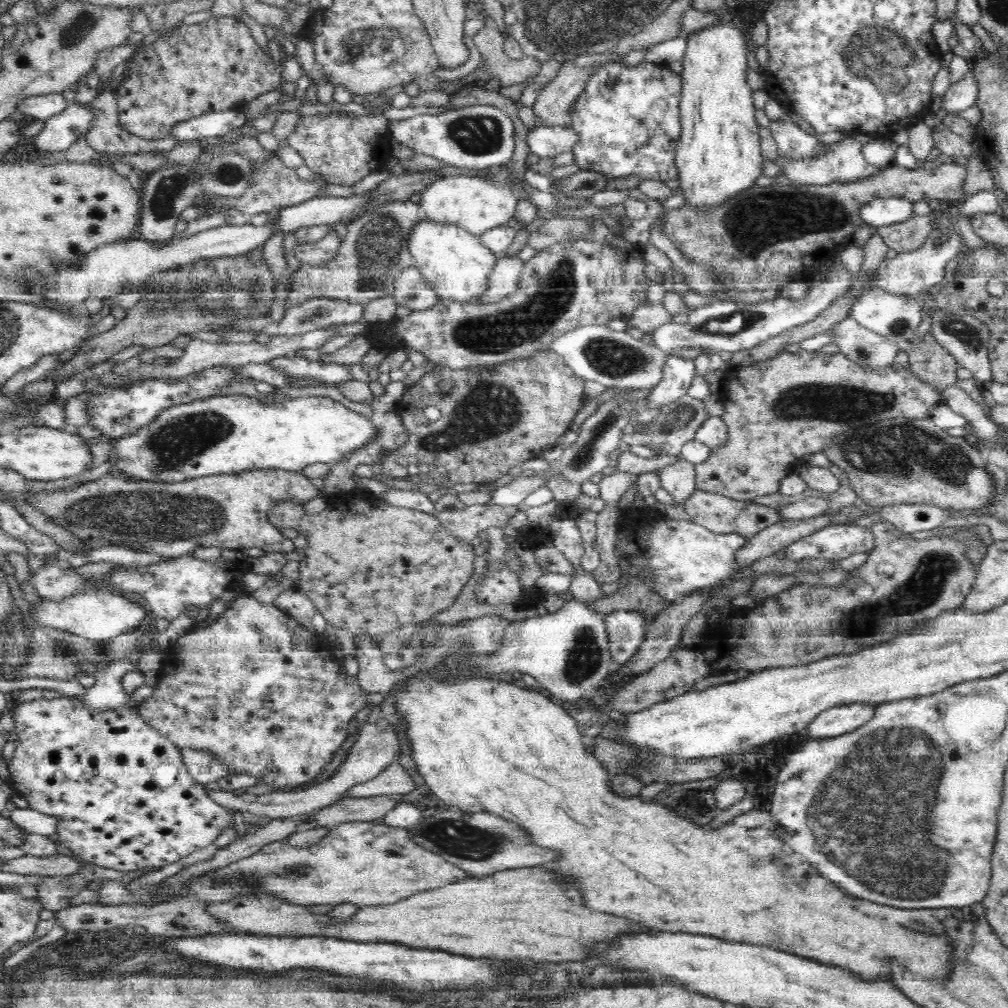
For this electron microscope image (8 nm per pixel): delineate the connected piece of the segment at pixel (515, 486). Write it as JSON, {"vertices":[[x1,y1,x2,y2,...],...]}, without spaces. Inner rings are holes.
{"vertices":[[521,476,496,489,492,493,491,503,496,506,522,506,523,500,540,487,548,487,543,476]]}

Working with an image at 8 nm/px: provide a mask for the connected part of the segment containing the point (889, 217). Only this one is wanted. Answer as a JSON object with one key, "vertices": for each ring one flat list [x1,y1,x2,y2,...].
{"vertices":[[875,198,860,207,860,218,870,226,890,226,914,216,914,202,907,198]]}

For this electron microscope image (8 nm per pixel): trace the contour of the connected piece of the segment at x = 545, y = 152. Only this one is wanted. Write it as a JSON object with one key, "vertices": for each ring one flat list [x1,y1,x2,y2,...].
{"vertices":[[540,126,530,130,526,142,530,152,541,158,554,158,560,152,570,152,578,142,578,134,566,126]]}

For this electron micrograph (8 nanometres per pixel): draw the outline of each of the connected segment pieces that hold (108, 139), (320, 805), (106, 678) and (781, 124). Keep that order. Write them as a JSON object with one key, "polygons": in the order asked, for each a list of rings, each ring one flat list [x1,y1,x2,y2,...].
{"polygons":[[[105,89,98,92,94,100,88,105,90,105,92,111,94,111,94,116,92,116,94,120,92,120,92,124,88,126,85,140,90,145,90,148,93,148,96,152,106,152,106,154,116,154,120,156,136,154,137,152,169,152,174,146,184,142,184,140,177,140,177,138,172,136,154,141,144,140,126,132,126,130,120,126,116,93,114,93,113,90]],[[378,720,374,724,364,722,356,732,357,740,338,770,330,778,305,787,304,790,273,790,271,793,262,795,247,792,237,795,234,791,222,790,208,790,207,793,211,795,212,800,226,809,248,812,264,821,314,814,338,801,352,786,376,778,387,766,394,763,399,753,399,736,400,732,386,720]],[[110,657,110,662,96,663,94,675,96,678,93,686,82,695,73,697,82,700,96,711,112,710,117,707,135,708,138,713,138,705,126,693,122,687,122,678,136,670,136,664,128,660,128,664,118,664,118,660]],[[776,120,771,121,769,128,777,144,778,153,787,158,810,158,824,154,828,148,826,142,818,140,816,135,811,136,804,132,794,123]]]}

